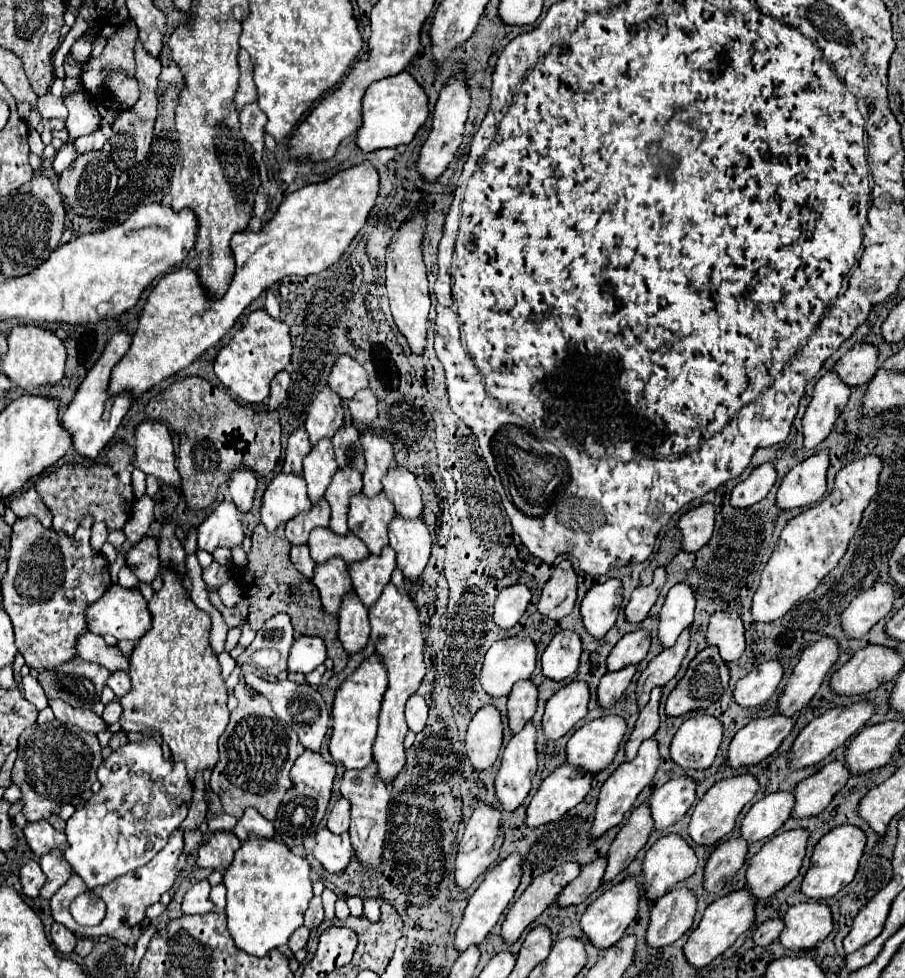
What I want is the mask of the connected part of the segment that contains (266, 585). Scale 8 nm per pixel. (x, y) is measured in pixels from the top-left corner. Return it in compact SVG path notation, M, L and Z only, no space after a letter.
M262 523L254 527L252 535L252 549L246 555L246 565L242 569L232 567L232 577L236 583L240 583L244 597L248 597L248 623L252 629L262 629L264 621L272 619L276 613L286 613L292 619L292 625L302 635L316 635L326 643L328 657L334 661L334 671L340 673L346 667L348 653L342 647L338 639L338 621L334 615L326 613L320 603L320 593L312 581L302 577L300 571L296 571L294 563L290 561L290 541L284 537L284 525L278 525L280 529L267 531Z

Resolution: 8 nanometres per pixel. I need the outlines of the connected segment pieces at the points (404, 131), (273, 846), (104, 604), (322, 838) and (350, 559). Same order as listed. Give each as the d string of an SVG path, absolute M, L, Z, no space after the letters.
M402 71L394 77L380 79L372 83L362 97L362 125L356 133L356 145L364 153L382 147L408 145L426 119L428 119L428 99L412 75Z
M248 835L248 839L236 851L232 863L228 865L224 879L226 887L226 915L228 915L228 931L242 951L264 957L270 949L278 945L286 945L288 937L304 923L304 911L308 901L312 899L312 881L310 881L310 863L304 857L294 855L280 839L264 839L256 835Z
M112 585L96 603L90 603L84 613L86 613L88 631L92 631L94 635L100 635L100 637L112 635L118 641L122 641L122 639L138 641L150 629L150 625L152 625L152 617L148 613L146 599L138 591L138 587L124 589L120 585Z
M320 829L314 839L316 839L316 845L314 845L312 853L322 863L322 867L330 873L342 871L348 865L350 857L354 855L348 833L334 835L328 829Z
M326 527L312 529L308 547L310 547L310 557L314 559L314 563L324 563L330 557L340 555L350 565L350 563L362 561L370 553L368 547L354 533L336 535Z

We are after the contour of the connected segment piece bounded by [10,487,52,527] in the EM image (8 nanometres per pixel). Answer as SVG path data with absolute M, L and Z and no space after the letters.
M34 487L22 491L22 493L16 493L10 497L10 509L18 515L18 517L28 517L28 515L34 515L38 517L38 521L44 525L44 527L50 527L50 521L52 521L52 515L48 511L48 507L42 503L40 495L36 493Z

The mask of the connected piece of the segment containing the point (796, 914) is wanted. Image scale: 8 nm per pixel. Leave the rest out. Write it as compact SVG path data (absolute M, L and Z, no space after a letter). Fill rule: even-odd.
M800 903L782 917L784 929L778 937L780 945L790 951L814 949L832 931L832 915L824 903Z

